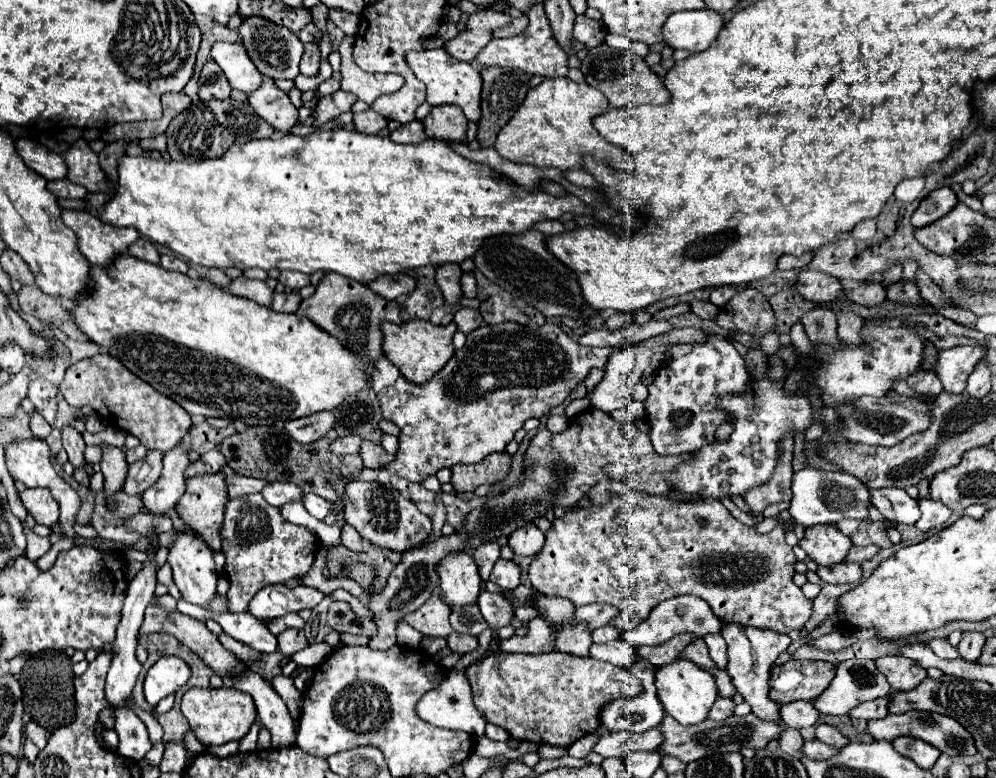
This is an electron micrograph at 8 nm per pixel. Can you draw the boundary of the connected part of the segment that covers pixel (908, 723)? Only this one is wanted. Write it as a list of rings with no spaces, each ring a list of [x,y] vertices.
[[[909,710],[903,714],[889,714],[883,720],[869,720],[867,722],[867,734],[873,736],[875,740],[895,740],[899,736],[911,736],[911,738],[919,738],[929,742],[931,746],[935,746],[937,750],[949,754],[949,756],[961,756],[961,754],[977,754],[977,748],[973,744],[973,736],[953,718],[943,716],[943,714],[935,714],[935,712],[919,712],[919,710]]]

